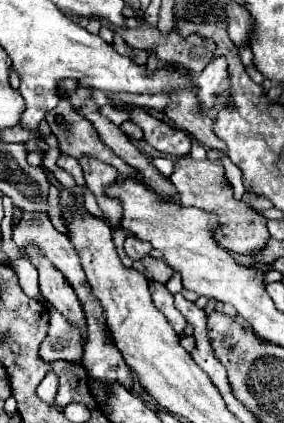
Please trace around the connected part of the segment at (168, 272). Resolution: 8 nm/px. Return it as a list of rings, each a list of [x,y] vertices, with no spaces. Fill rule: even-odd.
[[[144,257],[142,259],[144,269],[146,269],[146,277],[150,281],[158,281],[158,283],[166,283],[172,277],[172,269],[162,261],[162,259],[152,259],[152,257]]]

